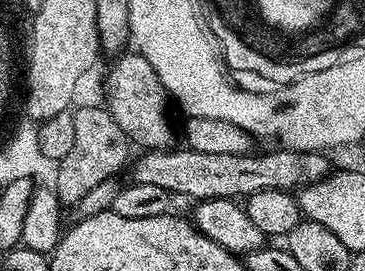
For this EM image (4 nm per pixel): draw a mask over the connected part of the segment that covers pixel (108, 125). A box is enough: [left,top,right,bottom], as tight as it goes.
[52,107,128,206]

